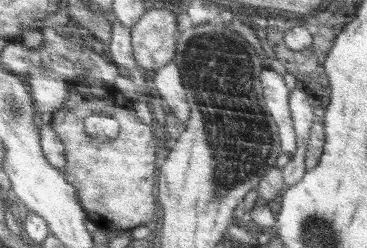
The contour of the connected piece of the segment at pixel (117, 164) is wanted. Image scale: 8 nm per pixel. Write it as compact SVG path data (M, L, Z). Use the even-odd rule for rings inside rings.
M91 69L86 76L77 84L75 80L70 82L73 86L69 86L69 100L54 114L52 121L66 142L69 159L63 170L68 180L78 188L81 203L92 221L115 232L132 230L135 226L145 225L141 220L151 220L155 214L155 198L151 196L151 188L155 184L153 172L157 172L155 133L151 125L142 123L137 117L132 108L133 99L126 91L121 92L121 85L105 84L92 75ZM99 112L109 112L123 126L115 140L101 142L86 130L85 122L89 116Z

